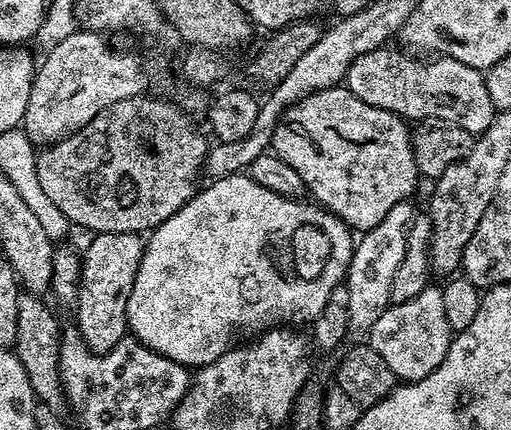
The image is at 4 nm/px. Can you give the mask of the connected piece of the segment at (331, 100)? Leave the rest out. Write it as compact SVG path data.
M345 87L316 91L287 109L275 128L272 151L304 179L306 193L317 204L335 213L354 231L376 227L396 203L413 198L414 188L420 182L407 122L395 113L356 99Z

